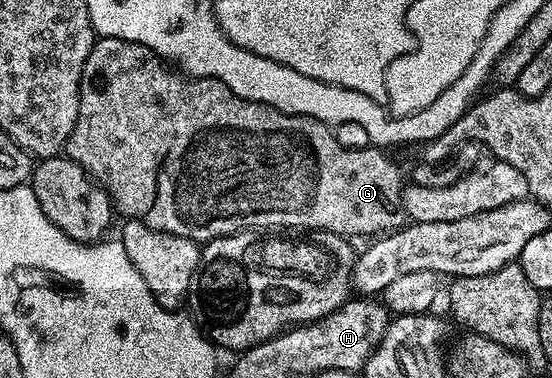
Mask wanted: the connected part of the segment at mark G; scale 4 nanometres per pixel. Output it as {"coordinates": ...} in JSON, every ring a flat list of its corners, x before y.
{"coordinates":[[98,36,87,55,87,63,83,63,81,86,77,94,79,95,79,115,75,119,75,127,69,136,68,157,75,163,79,163,79,167,83,167,86,173,104,189,105,194,113,202,114,210,120,216,122,213,122,218,141,221,149,229,204,243,246,231,308,231,310,229,326,229,329,233,340,233,346,239,354,239,353,237,361,237,364,233,381,235,386,231,400,229,406,224,405,209,401,206,403,188,401,173,391,158,381,154,384,152,380,148,348,149,347,146,341,145,340,139,333,134,336,132,322,121,316,121,313,117,284,113,261,101,243,99,235,95,231,87,227,87,225,80,220,81,215,77,190,79,170,68,155,51,143,47,143,43]]}

